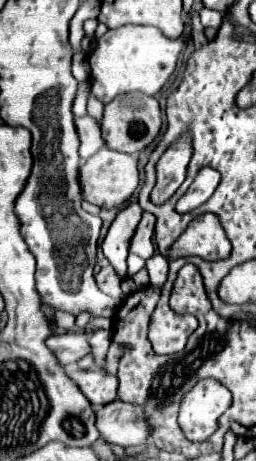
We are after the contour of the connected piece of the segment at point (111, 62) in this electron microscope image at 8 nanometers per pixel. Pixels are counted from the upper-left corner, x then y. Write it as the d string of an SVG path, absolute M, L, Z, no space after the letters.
M192 21L185 26L182 37L168 39L150 25L128 25L118 29L108 29L100 39L96 39L94 51L88 55L90 63L90 83L92 93L102 103L110 103L116 95L142 91L146 95L156 95L176 69L180 51L184 49L192 31Z

